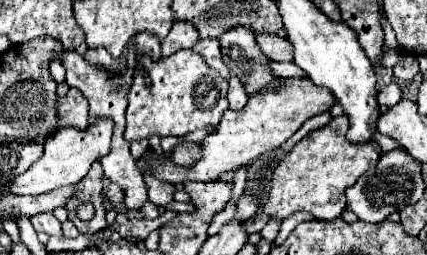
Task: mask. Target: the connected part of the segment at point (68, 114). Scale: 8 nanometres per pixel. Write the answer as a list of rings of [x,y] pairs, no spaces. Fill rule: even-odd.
[[[69,88],[65,98],[59,98],[59,128],[63,126],[77,126],[83,128],[87,126],[87,114],[89,112],[89,102],[83,96],[83,92],[79,92],[77,88]]]

